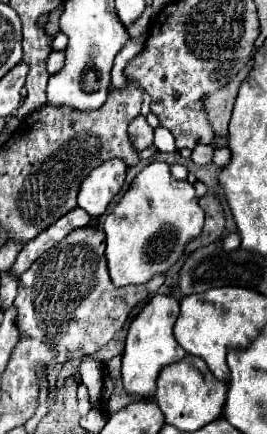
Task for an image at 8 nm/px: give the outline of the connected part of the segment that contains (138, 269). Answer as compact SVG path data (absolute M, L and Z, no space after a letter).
M151 162L145 166L131 182L129 190L123 194L115 210L105 218L105 236L107 236L107 266L109 276L115 286L127 286L127 284L143 284L151 280L155 274L165 274L183 254L183 248L189 240L197 238L201 234L205 220L205 212L199 206L199 198L195 194L195 188L189 182L175 180L171 176L167 162Z

